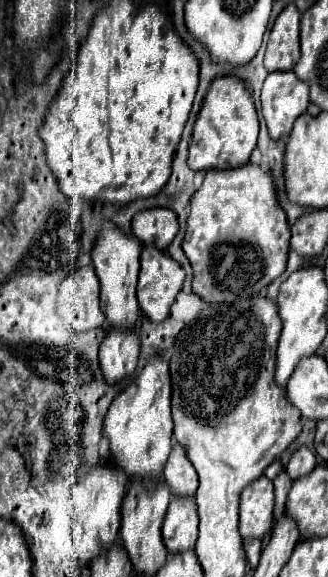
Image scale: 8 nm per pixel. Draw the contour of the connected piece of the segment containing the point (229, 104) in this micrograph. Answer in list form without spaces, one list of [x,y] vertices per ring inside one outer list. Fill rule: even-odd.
[[[234,75],[216,77],[204,97],[202,109],[198,113],[192,145],[188,155],[188,165],[194,171],[208,169],[234,169],[248,163],[252,149],[258,139],[258,117],[252,103],[250,89],[246,83]]]

